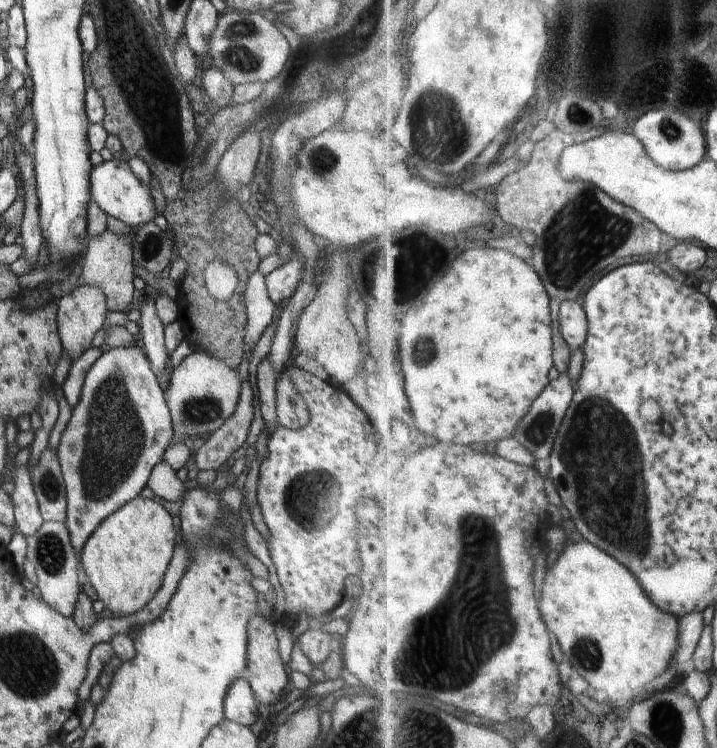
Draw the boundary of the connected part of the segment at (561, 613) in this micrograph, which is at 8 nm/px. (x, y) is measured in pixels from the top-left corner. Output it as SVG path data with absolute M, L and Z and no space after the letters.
M582 539L579 542L573 543L568 541L565 549L562 550L556 566L552 566L552 570L548 570L548 578L544 580L544 598L542 598L542 610L544 614L544 620L548 623L548 628L553 632L555 639L561 643L562 650L565 656L565 660L569 662L573 669L578 670L586 680L591 684L594 690L603 690L610 698L610 704L623 705L625 707L633 706L635 704L634 698L644 694L648 691L648 686L652 685L652 682L656 681L656 678L660 678L662 674L670 669L672 660L678 652L678 646L680 644L680 619L674 614L670 614L665 610L662 610L650 596L648 596L647 590L644 590L642 584L640 584L639 578L636 578L632 571L624 566L623 562L620 562L618 558L614 558L611 554L608 554L605 550L600 550L598 546L588 542L586 539Z

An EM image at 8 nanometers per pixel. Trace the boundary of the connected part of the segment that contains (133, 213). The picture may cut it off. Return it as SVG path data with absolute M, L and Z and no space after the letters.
M114 158L110 161L104 161L100 165L92 166L90 198L102 208L104 214L117 218L134 229L146 223L152 223L158 215L150 185L148 186L140 178L136 178L128 163L119 159Z

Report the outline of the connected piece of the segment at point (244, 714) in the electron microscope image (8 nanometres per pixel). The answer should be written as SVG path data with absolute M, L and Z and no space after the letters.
M236 678L224 696L223 707L226 720L247 727L257 721L259 703L245 678Z

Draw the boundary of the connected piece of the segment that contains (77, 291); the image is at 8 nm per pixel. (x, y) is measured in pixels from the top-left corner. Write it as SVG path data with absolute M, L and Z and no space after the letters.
M77 283L77 285L70 290L69 294L55 301L57 304L56 326L58 336L62 343L63 352L67 353L72 364L91 347L94 334L104 326L106 314L108 314L106 296L104 296L104 292L102 292L98 286L88 286Z

